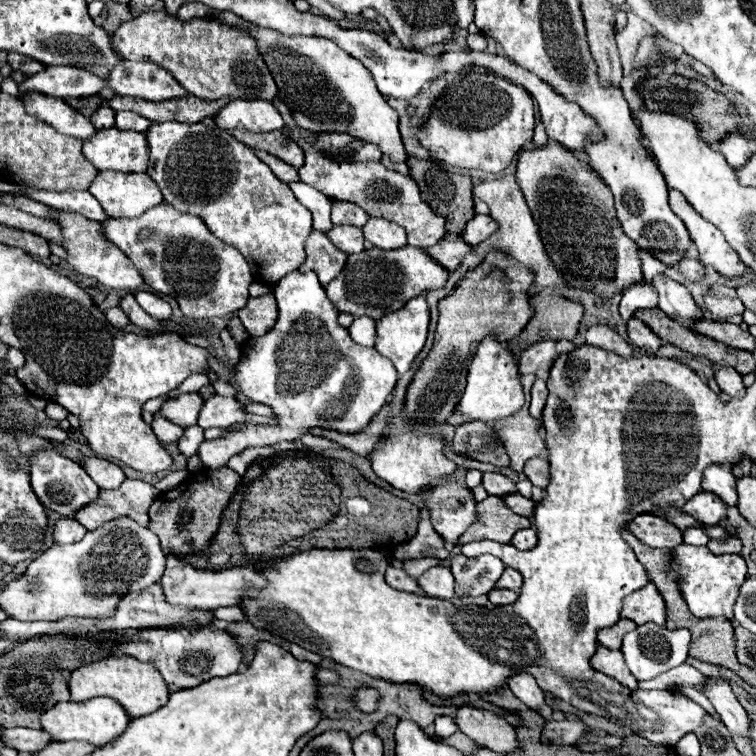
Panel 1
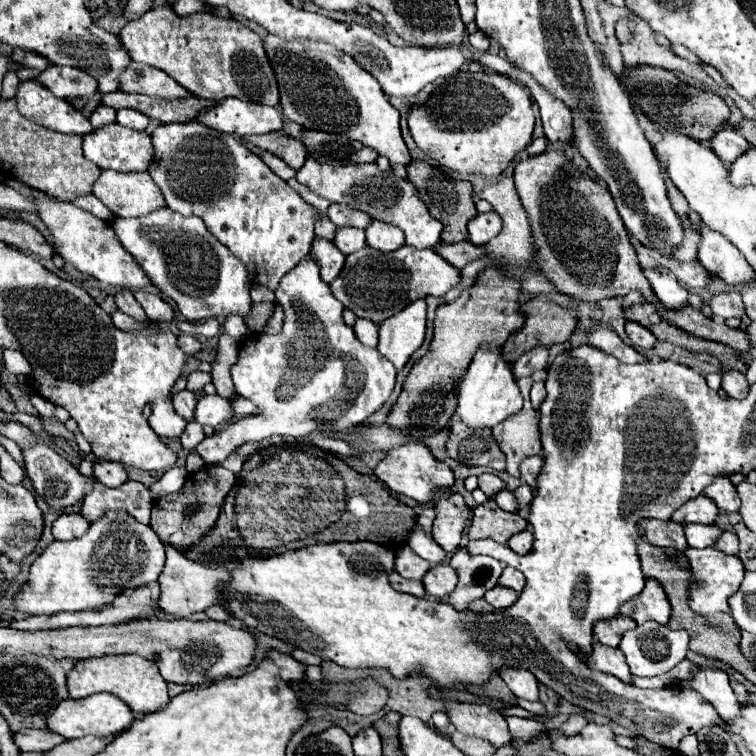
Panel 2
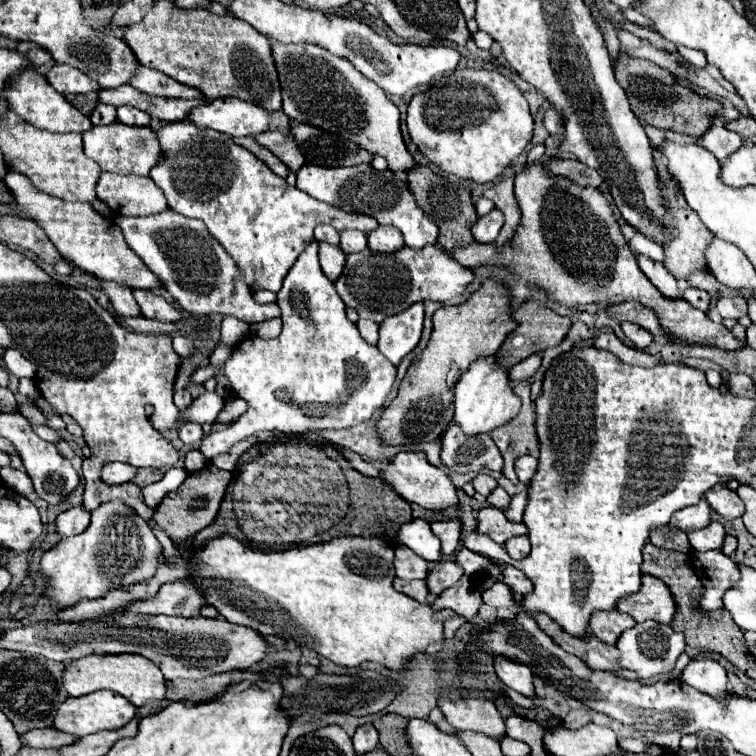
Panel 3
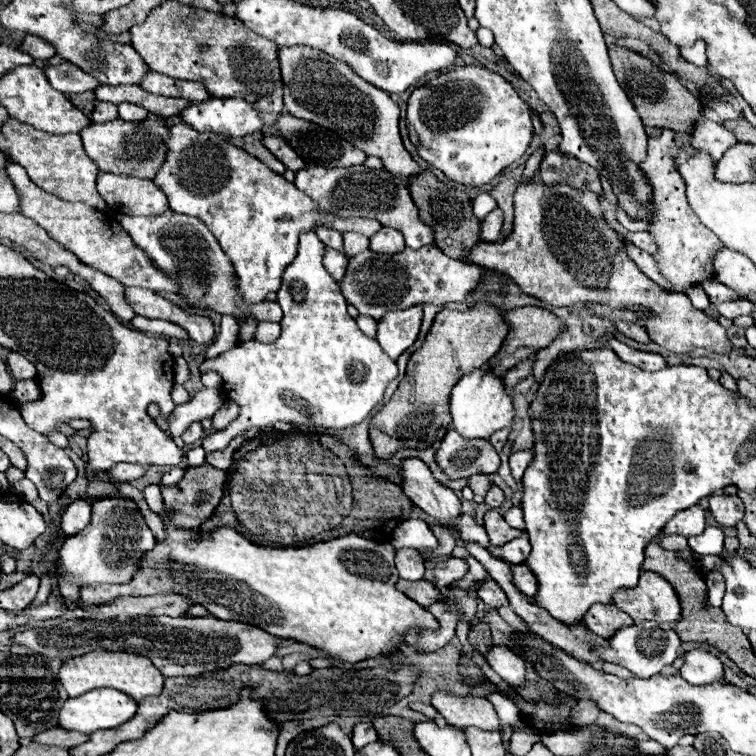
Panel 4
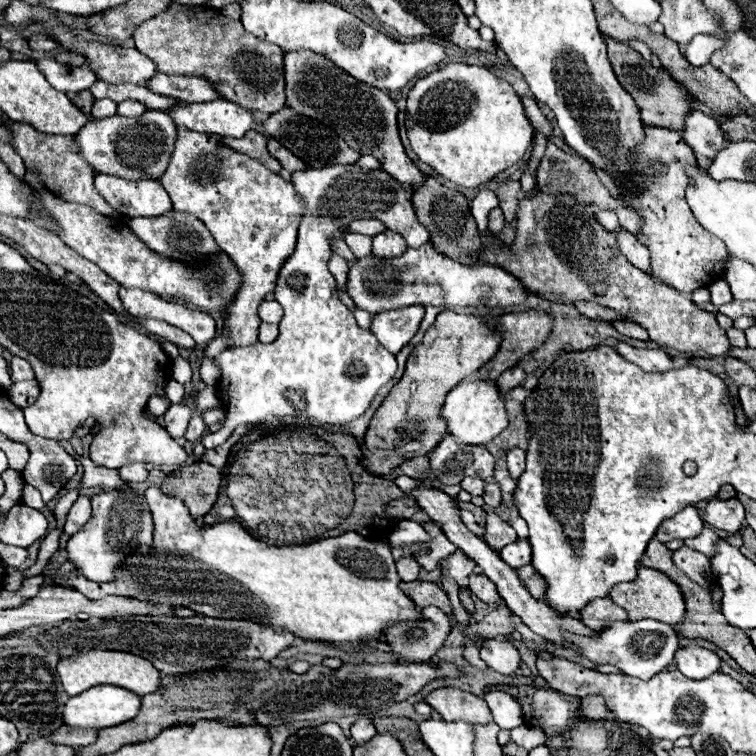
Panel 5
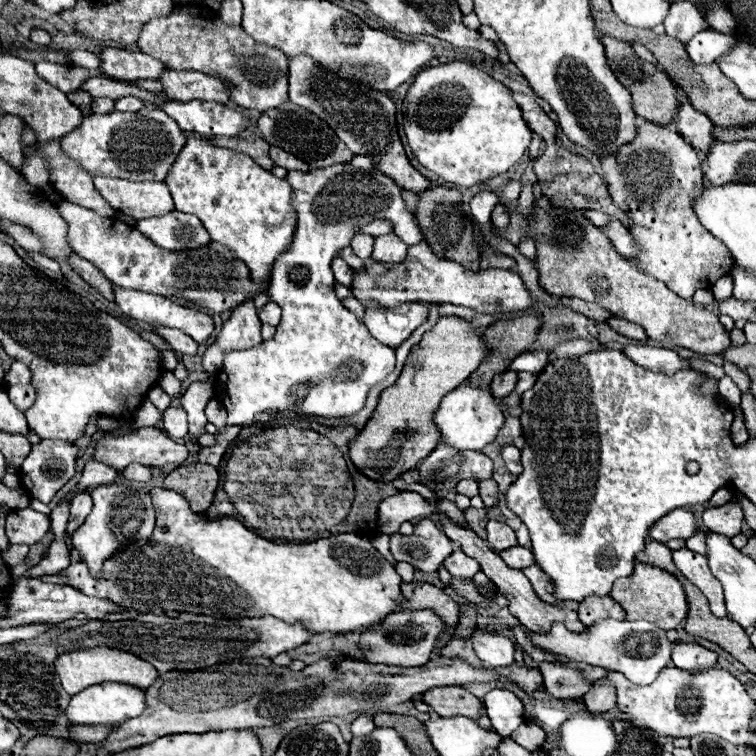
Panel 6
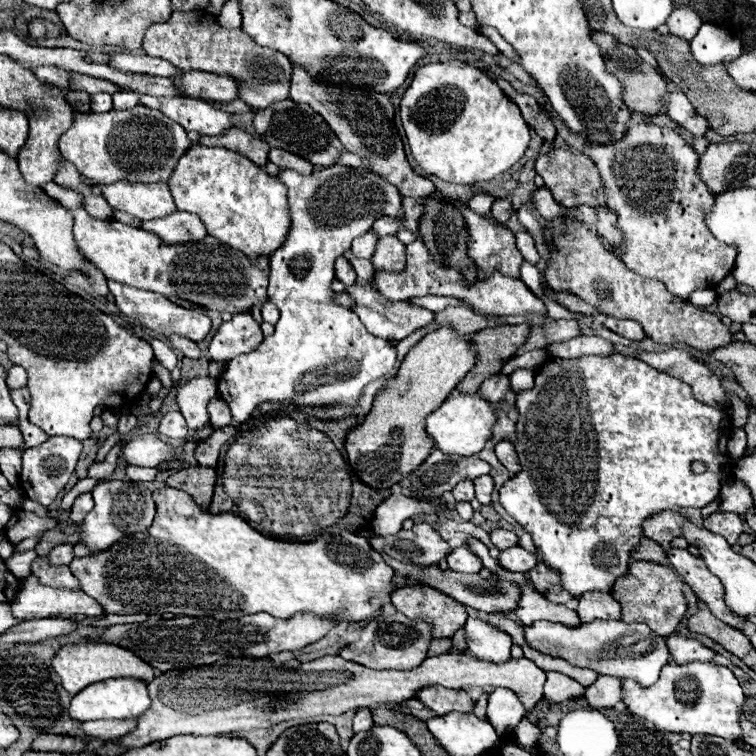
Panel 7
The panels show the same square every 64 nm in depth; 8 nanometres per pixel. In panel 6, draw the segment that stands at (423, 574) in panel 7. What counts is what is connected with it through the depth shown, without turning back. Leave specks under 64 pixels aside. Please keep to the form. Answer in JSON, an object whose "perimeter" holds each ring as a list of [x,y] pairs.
{"perimeter":[[[452,580],[452,588],[464,598],[464,600],[468,600],[468,602],[472,602],[472,604],[490,604],[492,602],[492,598],[484,598],[484,596],[480,596],[478,594],[478,588],[474,586],[474,582],[472,580]]]}

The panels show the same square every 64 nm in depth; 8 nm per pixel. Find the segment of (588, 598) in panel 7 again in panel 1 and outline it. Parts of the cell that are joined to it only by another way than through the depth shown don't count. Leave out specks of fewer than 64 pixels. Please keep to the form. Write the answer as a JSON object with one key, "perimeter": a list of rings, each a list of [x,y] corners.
{"perimeter":[[[618,620],[612,628],[604,628],[598,632],[598,642],[608,650],[620,650],[624,634],[632,632],[634,628],[636,624],[632,624],[630,620]]]}

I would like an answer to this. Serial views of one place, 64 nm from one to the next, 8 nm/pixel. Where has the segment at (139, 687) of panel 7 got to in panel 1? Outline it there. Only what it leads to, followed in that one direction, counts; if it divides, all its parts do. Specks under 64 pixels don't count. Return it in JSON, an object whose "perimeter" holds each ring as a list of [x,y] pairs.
{"perimeter":[[[96,698],[86,702],[58,702],[48,712],[40,716],[42,730],[50,734],[54,742],[68,742],[68,740],[82,740],[90,742],[96,748],[104,748],[120,738],[120,734],[126,730],[130,718],[128,714],[108,698]]]}

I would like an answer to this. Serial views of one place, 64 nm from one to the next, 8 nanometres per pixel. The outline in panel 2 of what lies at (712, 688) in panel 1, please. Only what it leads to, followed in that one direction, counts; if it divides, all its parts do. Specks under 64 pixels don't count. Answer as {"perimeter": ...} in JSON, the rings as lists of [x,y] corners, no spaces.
{"perimeter":[[[694,668],[690,686],[702,694],[726,722],[734,722],[740,716],[740,702],[728,684],[726,672],[714,668]]]}

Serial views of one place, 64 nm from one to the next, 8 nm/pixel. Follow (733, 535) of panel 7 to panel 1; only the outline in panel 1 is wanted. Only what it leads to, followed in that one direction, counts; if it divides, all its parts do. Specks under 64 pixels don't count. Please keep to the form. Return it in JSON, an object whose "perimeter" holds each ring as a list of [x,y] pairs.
{"perimeter":[[[708,464],[704,470],[704,480],[702,480],[704,490],[716,492],[728,506],[738,504],[738,494],[736,494],[736,478],[728,466],[722,464]]]}

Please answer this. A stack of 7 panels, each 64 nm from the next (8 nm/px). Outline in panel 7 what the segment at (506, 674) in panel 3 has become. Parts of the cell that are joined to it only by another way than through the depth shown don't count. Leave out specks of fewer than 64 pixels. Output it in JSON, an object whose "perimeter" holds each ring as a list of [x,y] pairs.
{"perimeter":[[[478,618],[466,620],[466,642],[472,654],[478,656],[480,660],[494,664],[510,660],[512,638],[506,632],[500,632]]]}

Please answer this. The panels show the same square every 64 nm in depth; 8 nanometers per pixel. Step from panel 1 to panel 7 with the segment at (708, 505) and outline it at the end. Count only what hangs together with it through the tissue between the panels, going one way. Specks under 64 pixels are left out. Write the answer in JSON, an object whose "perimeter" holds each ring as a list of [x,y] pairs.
{"perimeter":[[[660,512],[650,516],[644,522],[644,536],[658,542],[658,544],[668,544],[672,538],[682,536],[682,526],[688,522],[684,514],[678,512]]]}

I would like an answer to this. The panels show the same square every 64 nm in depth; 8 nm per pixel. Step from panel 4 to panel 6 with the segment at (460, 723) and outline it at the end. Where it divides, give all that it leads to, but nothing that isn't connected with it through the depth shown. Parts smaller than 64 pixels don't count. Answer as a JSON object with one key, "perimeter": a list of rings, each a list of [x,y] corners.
{"perimeter":[[[444,686],[444,688],[430,688],[422,694],[422,700],[432,706],[442,718],[452,716],[466,716],[470,720],[478,720],[484,712],[484,704],[474,694],[466,692],[460,686]]]}

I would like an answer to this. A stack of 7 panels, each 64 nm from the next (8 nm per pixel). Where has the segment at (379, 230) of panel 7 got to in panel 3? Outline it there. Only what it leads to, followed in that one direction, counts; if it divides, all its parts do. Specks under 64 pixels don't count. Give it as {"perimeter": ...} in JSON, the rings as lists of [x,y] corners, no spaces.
{"perimeter":[[[172,122],[156,130],[160,142],[160,160],[150,170],[150,178],[164,190],[168,208],[184,214],[188,218],[204,220],[208,232],[226,248],[226,252],[236,260],[240,270],[244,272],[244,280],[250,292],[258,290],[280,290],[282,280],[288,270],[294,266],[298,256],[306,250],[312,232],[318,224],[332,224],[336,230],[360,230],[370,232],[378,226],[378,222],[364,214],[348,214],[340,208],[332,208],[324,202],[314,200],[306,192],[288,186],[284,178],[276,176],[262,160],[252,156],[246,148],[240,148],[230,136],[220,136],[220,132],[212,132],[208,128],[196,128],[192,122]]]}

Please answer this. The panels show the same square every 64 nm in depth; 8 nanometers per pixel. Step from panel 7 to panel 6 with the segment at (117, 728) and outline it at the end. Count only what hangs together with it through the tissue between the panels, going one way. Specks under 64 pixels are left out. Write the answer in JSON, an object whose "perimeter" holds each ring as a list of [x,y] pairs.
{"perimeter":[[[90,724],[90,726],[72,726],[68,728],[68,740],[74,740],[76,744],[96,744],[102,742],[104,736],[116,728],[120,724],[108,724],[108,726],[100,726],[100,724]]]}

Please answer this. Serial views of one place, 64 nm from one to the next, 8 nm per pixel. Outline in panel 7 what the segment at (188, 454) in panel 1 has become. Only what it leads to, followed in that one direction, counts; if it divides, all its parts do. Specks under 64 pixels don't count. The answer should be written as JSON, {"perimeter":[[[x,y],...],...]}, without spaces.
{"perimeter":[[[172,370],[172,378],[176,382],[176,390],[178,390],[178,406],[180,406],[180,412],[184,414],[186,422],[188,422],[188,428],[196,430],[196,428],[202,428],[210,422],[210,416],[208,416],[208,402],[210,398],[216,396],[216,380],[210,378],[210,376],[198,376],[198,378],[192,378],[190,382],[186,384],[178,384],[180,382],[180,370]]]}

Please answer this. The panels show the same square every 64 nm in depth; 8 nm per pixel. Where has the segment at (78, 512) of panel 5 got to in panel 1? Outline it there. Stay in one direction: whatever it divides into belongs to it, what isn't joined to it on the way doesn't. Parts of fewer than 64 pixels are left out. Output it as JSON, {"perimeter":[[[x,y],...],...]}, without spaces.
{"perimeter":[[[60,518],[54,526],[54,542],[56,544],[72,544],[80,542],[86,534],[86,528],[82,524],[76,524],[74,518]]]}

